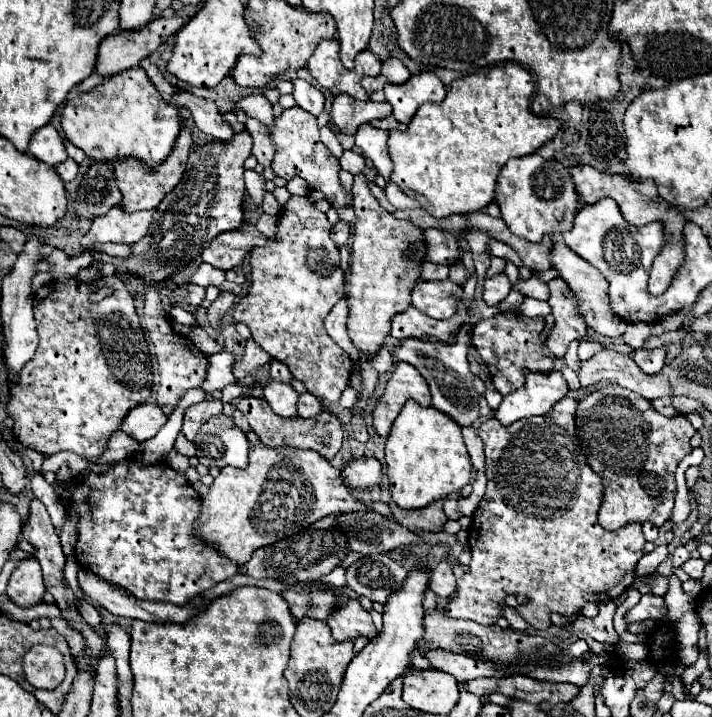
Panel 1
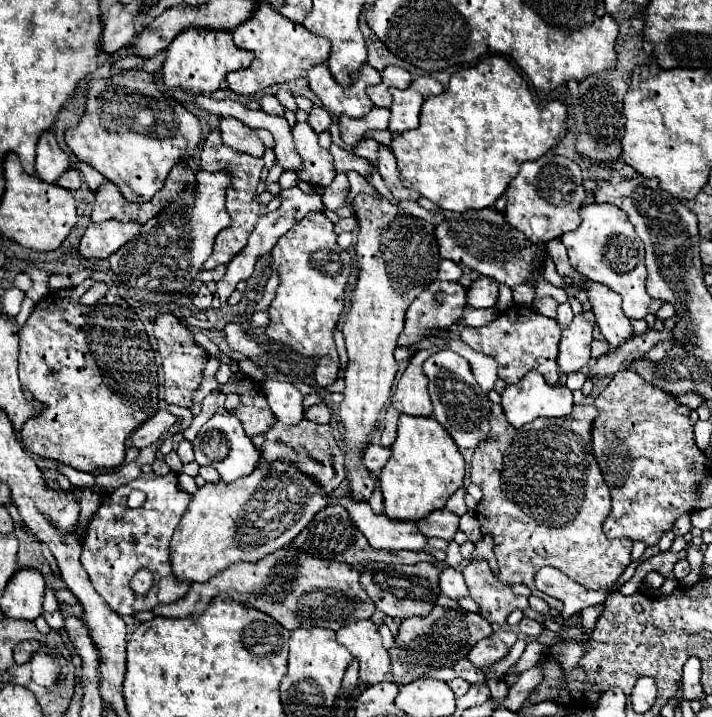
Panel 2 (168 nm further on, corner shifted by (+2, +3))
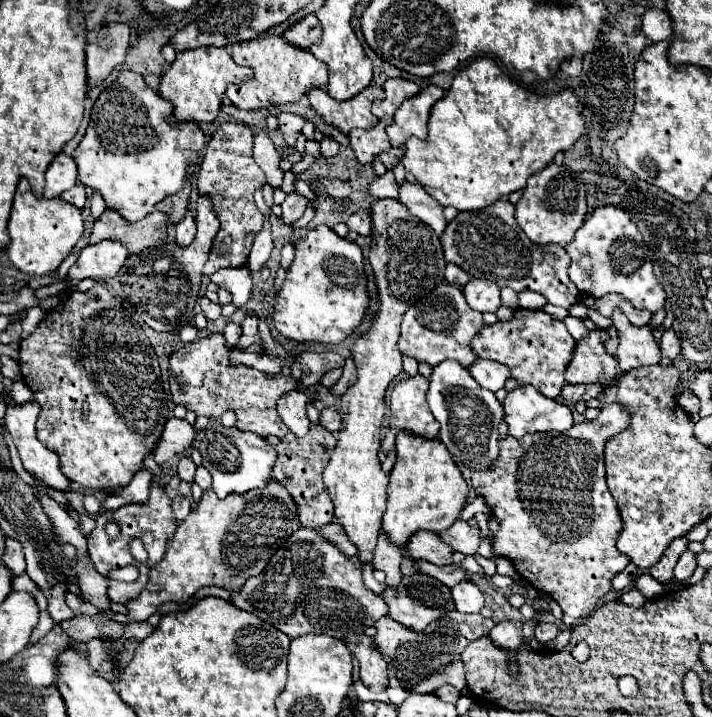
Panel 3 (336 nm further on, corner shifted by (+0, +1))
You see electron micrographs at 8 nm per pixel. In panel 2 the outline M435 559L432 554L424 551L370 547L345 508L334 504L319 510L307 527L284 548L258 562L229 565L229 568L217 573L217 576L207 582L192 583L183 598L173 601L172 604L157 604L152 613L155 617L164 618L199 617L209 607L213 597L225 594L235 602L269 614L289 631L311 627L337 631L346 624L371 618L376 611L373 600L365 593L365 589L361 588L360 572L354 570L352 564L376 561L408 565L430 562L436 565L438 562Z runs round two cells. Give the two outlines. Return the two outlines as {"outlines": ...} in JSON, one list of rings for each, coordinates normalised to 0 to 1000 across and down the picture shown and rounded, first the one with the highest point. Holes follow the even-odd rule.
{"outlines":[[[[475,703],[458,706],[458,709],[448,711],[440,725],[431,731],[431,735],[412,752],[410,759],[421,771],[444,778],[455,778],[455,781],[472,781],[490,788],[499,787],[499,784],[511,787],[518,782],[573,788],[587,787],[588,784],[604,784],[610,788],[615,785],[607,773],[600,773],[596,768],[541,767],[520,763],[507,739],[500,736],[500,729],[490,720],[490,715],[482,706]]],[[[406,757],[399,764],[383,770],[378,775],[364,781],[362,784],[336,784],[334,787],[322,788],[322,792],[305,799],[305,803],[291,809],[291,812],[274,812],[265,819],[265,824],[257,834],[243,838],[242,842],[221,842],[213,849],[216,859],[229,859],[230,862],[254,862],[279,861],[294,842],[299,838],[299,833],[306,828],[316,828],[330,840],[344,842],[346,847],[361,849],[382,859],[389,869],[396,870],[396,874],[406,880],[417,876],[462,876],[473,880],[476,876],[521,862],[521,858],[528,852],[524,837],[513,827],[513,821],[507,820],[506,798],[497,795],[493,788],[479,785],[472,781],[455,781],[455,778],[444,778],[413,764],[410,757]]]]}

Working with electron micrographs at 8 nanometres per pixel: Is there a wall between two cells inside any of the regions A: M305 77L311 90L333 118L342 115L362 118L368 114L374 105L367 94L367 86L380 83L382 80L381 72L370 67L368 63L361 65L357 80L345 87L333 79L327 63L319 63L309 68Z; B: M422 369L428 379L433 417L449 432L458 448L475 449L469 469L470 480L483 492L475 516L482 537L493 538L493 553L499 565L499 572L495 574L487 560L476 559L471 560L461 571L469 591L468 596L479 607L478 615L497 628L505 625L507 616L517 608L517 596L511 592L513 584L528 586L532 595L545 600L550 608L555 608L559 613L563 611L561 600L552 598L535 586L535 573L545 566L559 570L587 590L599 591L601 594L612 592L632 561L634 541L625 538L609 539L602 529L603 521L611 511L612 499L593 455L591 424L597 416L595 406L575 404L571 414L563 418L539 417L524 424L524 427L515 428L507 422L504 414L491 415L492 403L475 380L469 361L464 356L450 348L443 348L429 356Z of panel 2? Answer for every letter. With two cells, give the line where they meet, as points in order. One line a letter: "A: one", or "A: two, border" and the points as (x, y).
A: one
B: two, border (492, 415), (488, 420), (489, 431), (487, 437), (474, 448)

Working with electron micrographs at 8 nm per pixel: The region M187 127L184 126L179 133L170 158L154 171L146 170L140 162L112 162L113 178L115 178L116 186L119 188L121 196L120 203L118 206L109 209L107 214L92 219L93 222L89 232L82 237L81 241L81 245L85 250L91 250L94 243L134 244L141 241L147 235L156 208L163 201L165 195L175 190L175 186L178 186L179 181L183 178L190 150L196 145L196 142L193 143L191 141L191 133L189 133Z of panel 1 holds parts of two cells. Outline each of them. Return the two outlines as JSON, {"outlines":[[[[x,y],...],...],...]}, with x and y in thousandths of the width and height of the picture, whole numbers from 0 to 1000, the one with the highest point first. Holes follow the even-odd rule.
{"outlines":[[[[258,176],[251,185],[239,220],[216,238],[205,237],[197,226],[157,226],[159,248],[162,248],[163,259],[167,262],[170,273],[169,283],[166,285],[169,293],[178,296],[178,298],[202,293],[219,293],[232,272],[246,265],[246,259],[250,259],[251,252],[257,248],[257,240],[260,240],[260,230],[267,209],[275,202],[275,198],[271,199],[271,197],[268,197],[268,185],[265,185],[263,177],[264,176]]],[[[166,287],[157,289],[150,298],[129,305],[125,324],[115,331],[114,342],[125,350],[132,339],[194,339],[206,328],[218,296],[202,293],[178,298]]]]}

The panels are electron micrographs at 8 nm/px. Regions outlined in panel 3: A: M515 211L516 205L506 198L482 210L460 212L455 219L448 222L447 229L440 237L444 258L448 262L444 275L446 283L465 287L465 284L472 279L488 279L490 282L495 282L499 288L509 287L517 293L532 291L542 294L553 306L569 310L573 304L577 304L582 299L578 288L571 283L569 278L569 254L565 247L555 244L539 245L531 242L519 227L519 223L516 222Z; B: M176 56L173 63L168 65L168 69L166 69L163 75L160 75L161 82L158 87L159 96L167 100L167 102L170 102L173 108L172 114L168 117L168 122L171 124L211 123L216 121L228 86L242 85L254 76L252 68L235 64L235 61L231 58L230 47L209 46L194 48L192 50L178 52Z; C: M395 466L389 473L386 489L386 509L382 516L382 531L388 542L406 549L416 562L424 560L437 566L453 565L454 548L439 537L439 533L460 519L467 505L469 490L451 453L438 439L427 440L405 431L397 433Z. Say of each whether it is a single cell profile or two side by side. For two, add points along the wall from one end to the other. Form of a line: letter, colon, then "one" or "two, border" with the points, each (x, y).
A: two, border (448, 263), (458, 265), (472, 278)
B: one
C: two, border (438, 533), (430, 530), (418, 530), (408, 540), (406, 548)

